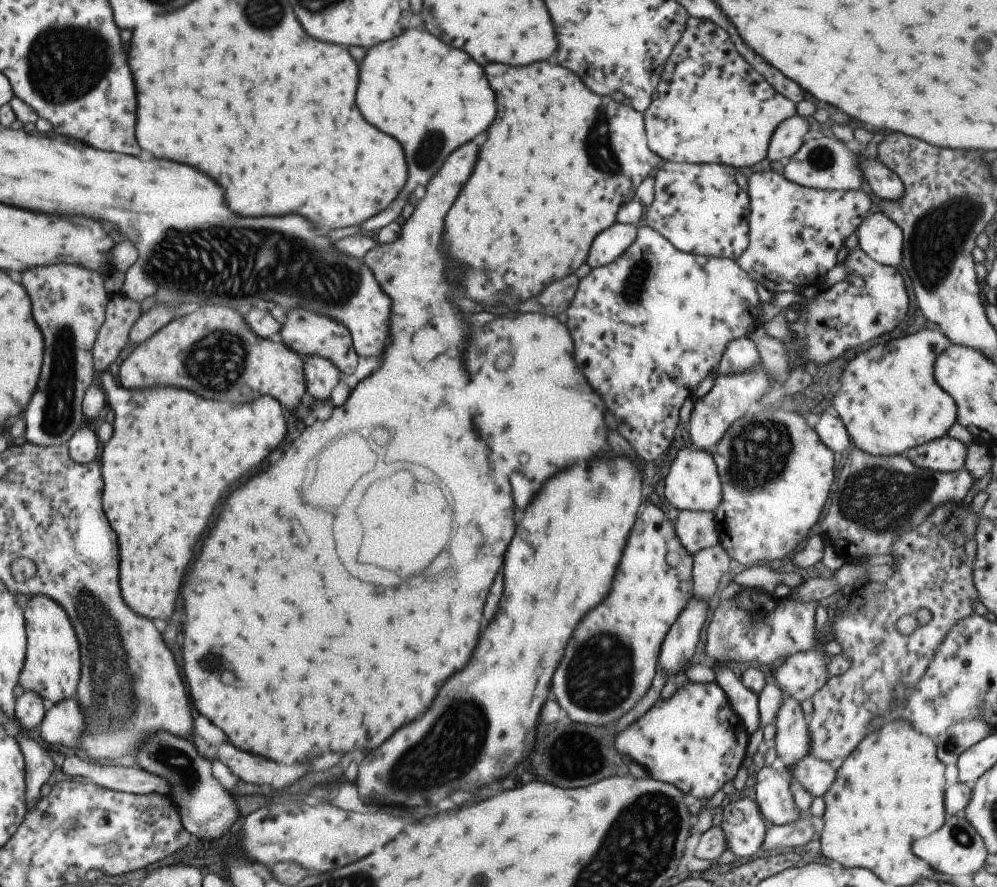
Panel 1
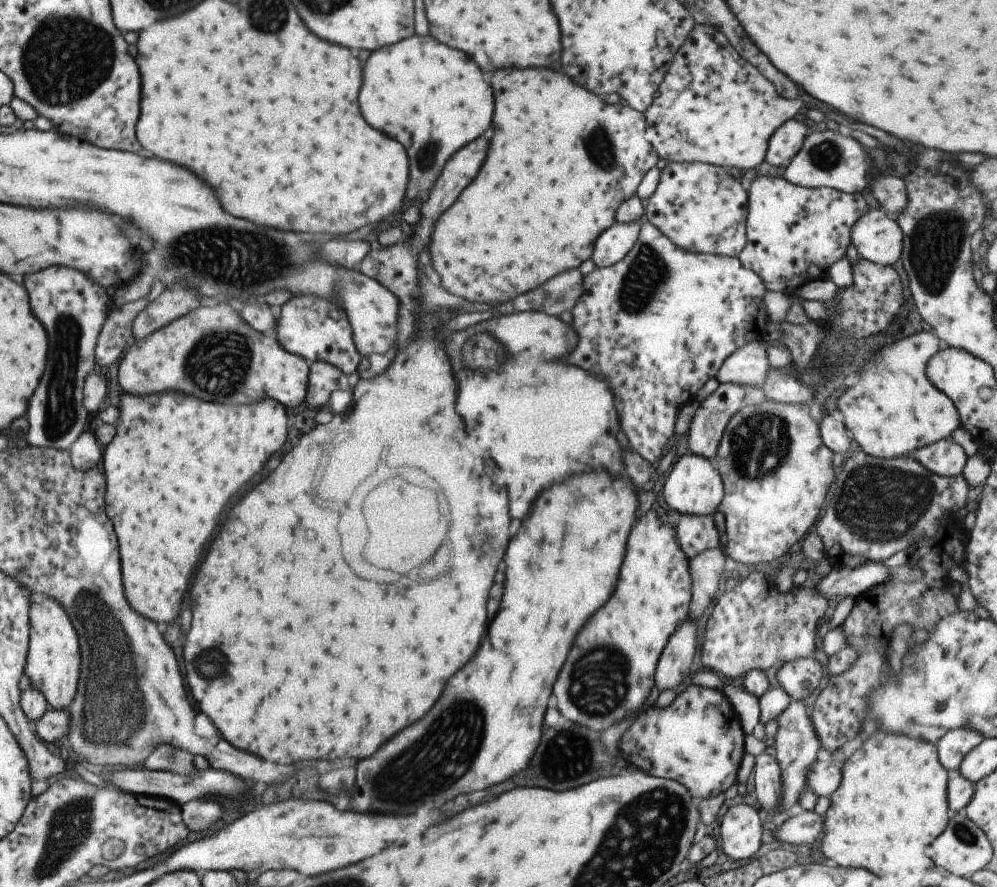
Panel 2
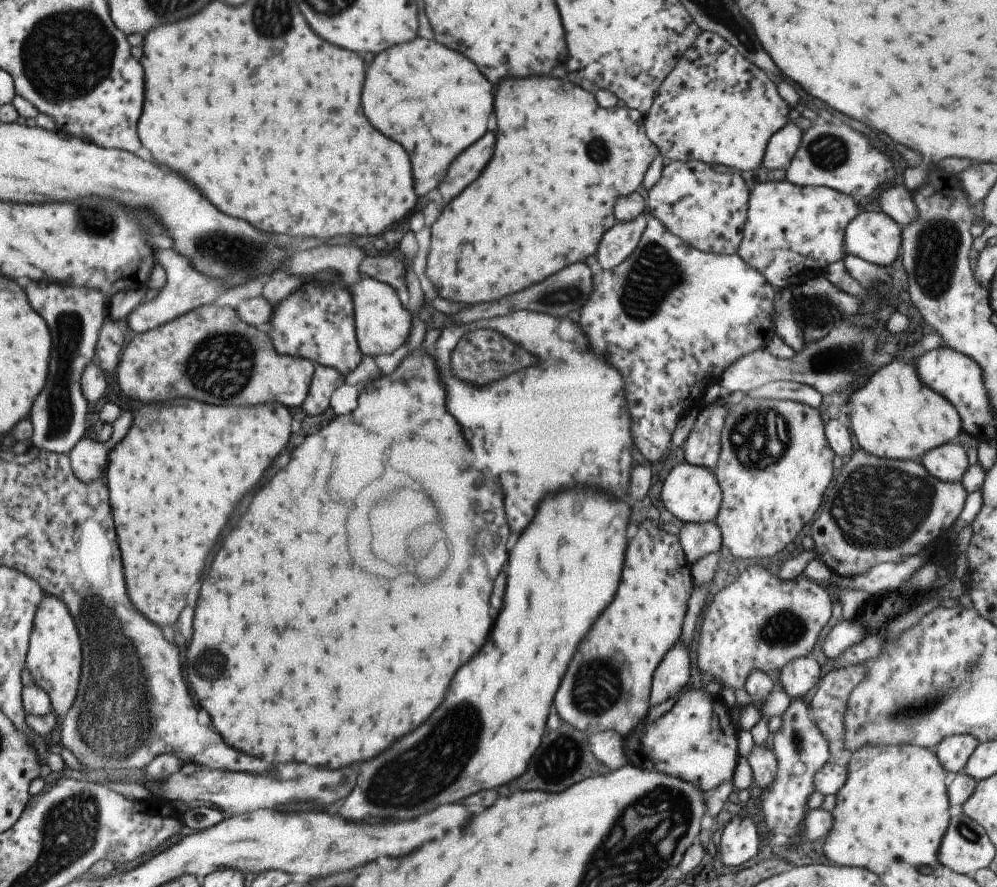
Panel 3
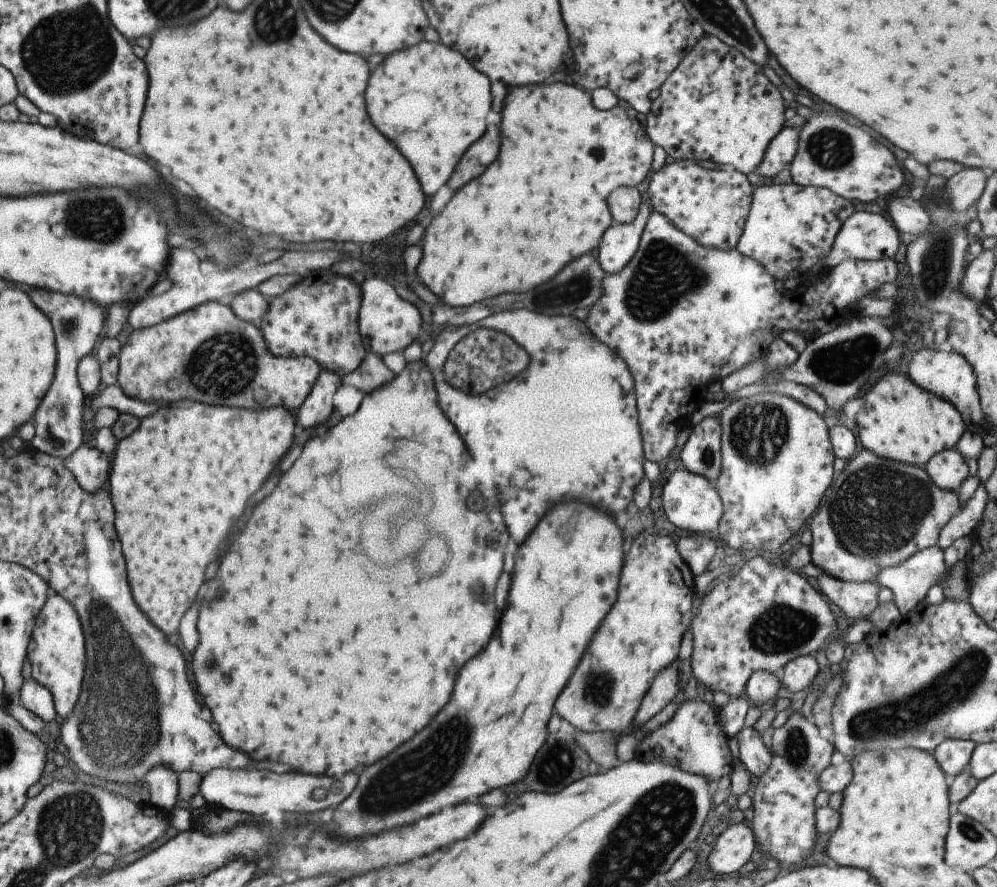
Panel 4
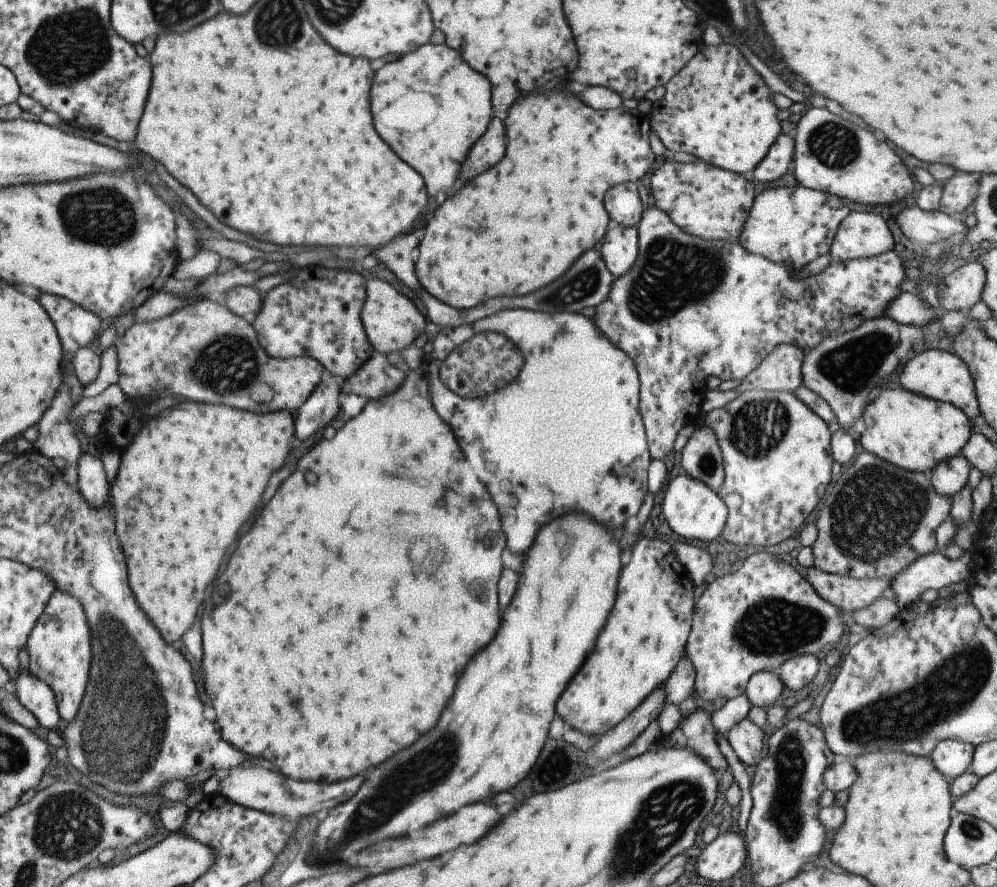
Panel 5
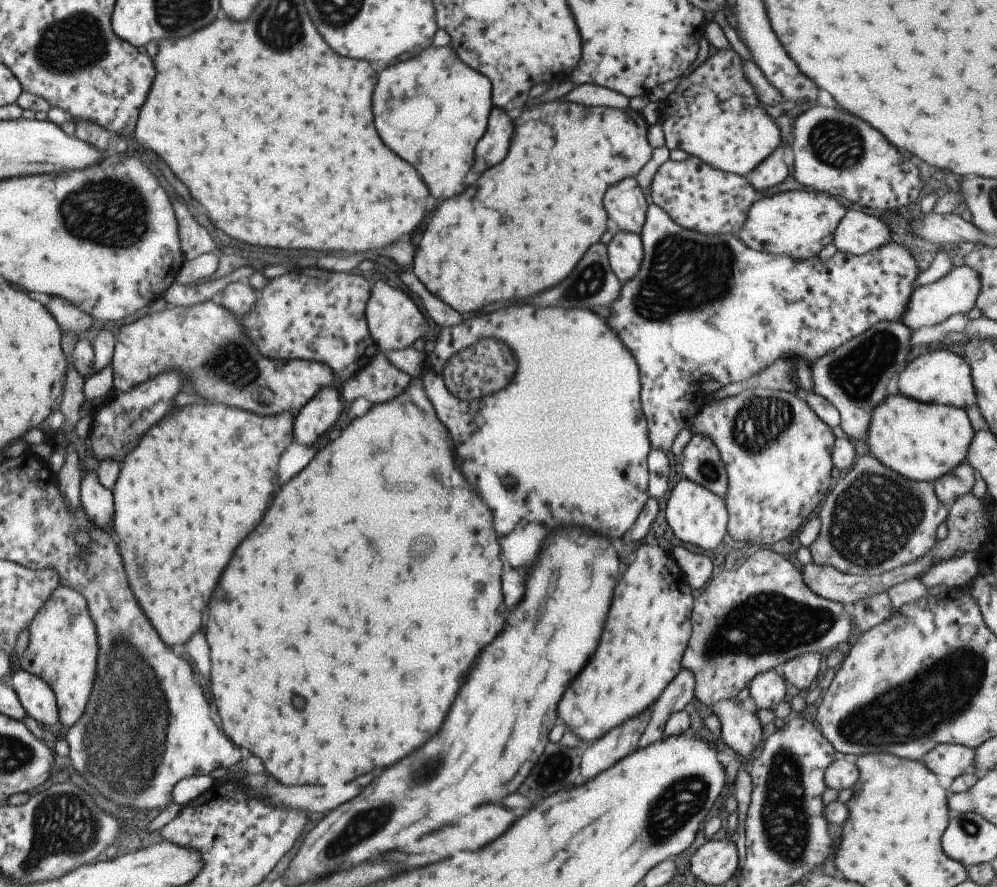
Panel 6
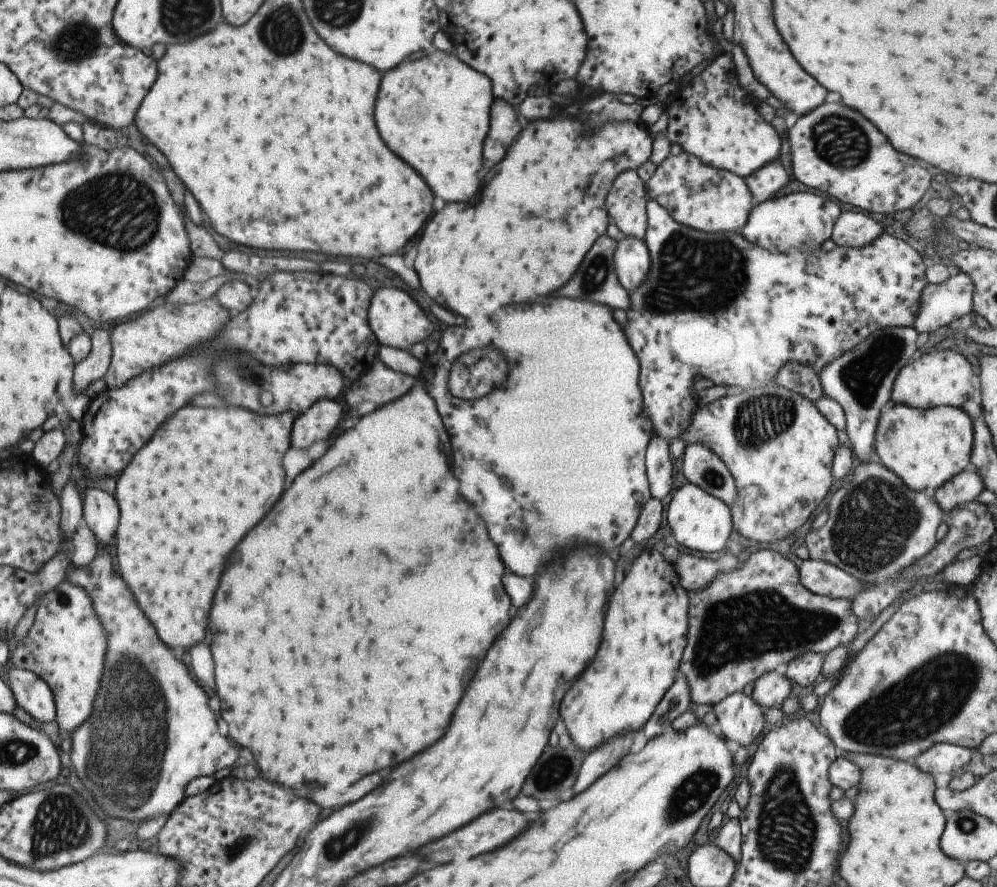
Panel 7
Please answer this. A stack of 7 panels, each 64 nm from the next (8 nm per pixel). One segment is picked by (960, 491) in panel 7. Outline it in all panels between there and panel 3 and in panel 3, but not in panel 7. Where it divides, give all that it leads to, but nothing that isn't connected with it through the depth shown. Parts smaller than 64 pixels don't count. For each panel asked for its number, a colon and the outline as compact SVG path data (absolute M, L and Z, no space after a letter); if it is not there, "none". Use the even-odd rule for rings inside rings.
3: M957 440L943 446L935 446L933 450L925 452L925 456L921 456L919 462L931 476L935 476L945 484L959 482L965 470L969 468L965 458L965 448Z
4: M943 450L935 454L925 466L927 474L931 476L933 484L939 486L941 490L953 490L957 492L961 482L969 476L967 474L967 464L965 458L959 450Z
5: M957 454L955 458L947 458L945 462L939 462L935 470L929 474L933 490L939 496L947 496L951 500L953 494L967 484L969 468L969 462L961 454Z
6: M963 462L961 466L955 466L949 474L943 474L939 480L933 482L933 490L935 496L939 498L939 502L943 502L947 506L947 510L951 508L951 504L965 496L971 494L971 486L973 486L973 468Z

